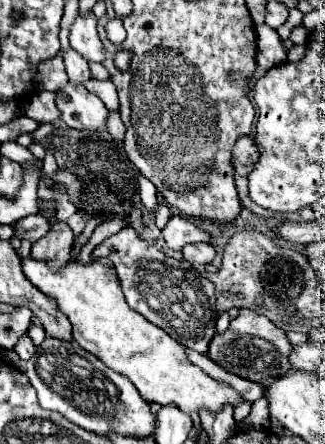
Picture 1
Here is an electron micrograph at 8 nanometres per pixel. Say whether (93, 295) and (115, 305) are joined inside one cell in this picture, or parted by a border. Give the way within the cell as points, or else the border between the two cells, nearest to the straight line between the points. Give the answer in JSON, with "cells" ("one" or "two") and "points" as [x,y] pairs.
{"cells":"one","points":[[104,303]]}

